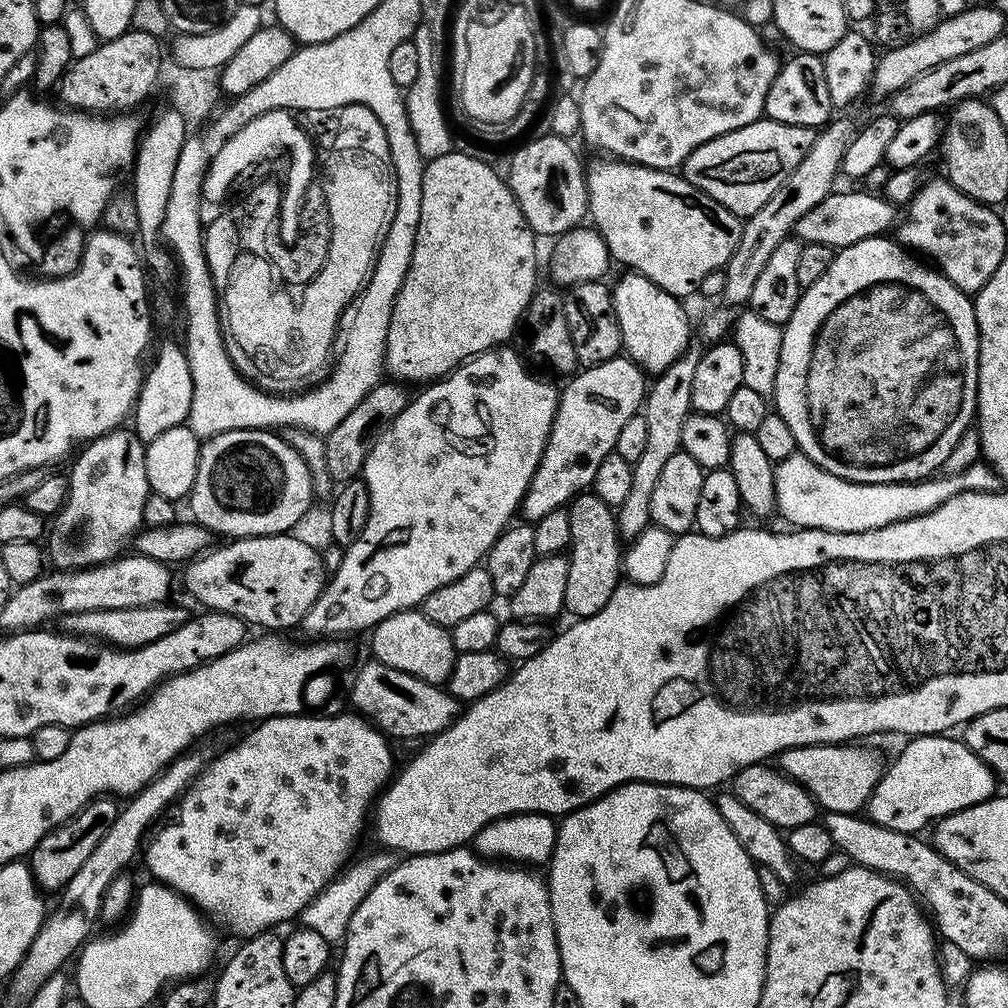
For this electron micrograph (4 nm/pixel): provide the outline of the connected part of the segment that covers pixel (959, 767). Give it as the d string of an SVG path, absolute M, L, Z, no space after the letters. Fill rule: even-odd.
M936 733L911 737L898 758L885 769L884 776L866 805L869 819L876 824L884 825L888 829L898 830L900 833L913 835L919 833L926 824L965 809L966 806L976 805L980 801L988 800L998 786L998 781L991 768L986 766L977 755L964 744L961 739L950 738L951 735Z

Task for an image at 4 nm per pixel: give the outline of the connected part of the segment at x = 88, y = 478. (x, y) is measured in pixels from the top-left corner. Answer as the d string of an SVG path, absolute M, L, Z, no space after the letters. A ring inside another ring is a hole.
M121 426L96 440L87 441L79 449L80 457L73 462L72 472L67 473L68 496L64 507L51 517L46 532L46 552L49 557L56 556L57 569L79 570L115 560L125 551L124 543L127 540L129 543L141 531L142 510L150 495L145 447L131 427ZM72 532L84 540L68 540Z

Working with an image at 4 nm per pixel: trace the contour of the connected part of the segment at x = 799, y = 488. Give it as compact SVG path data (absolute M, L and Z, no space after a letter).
M793 454L779 461L776 469L776 509L779 515L784 515L789 520L789 525L797 529L817 528L818 530L830 530L831 532L865 532L866 530L878 530L882 526L890 526L899 520L909 520L915 516L921 516L927 512L933 512L942 502L946 502L951 496L959 492L994 492L998 488L998 477L987 464L978 462L970 466L965 472L959 472L957 476L941 475L937 478L925 478L919 482L907 484L855 484L849 480L838 478L822 466L818 466L809 456Z

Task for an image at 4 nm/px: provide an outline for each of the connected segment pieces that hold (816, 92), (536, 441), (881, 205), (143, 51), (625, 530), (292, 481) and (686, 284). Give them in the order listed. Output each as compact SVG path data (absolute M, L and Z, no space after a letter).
M797 51L792 55L796 56L790 57L788 61L785 59L781 63L780 71L776 73L774 82L766 94L764 116L774 122L782 122L790 126L823 129L834 116L823 59L815 52Z
M512 346L491 348L482 354L472 356L469 360L459 364L453 372L429 383L425 388L428 388L425 392L420 392L417 396L415 393L409 399L406 410L402 410L402 414L398 414L389 424L384 425L380 435L372 441L369 447L362 473L362 479L368 488L368 497L370 498L366 526L360 531L360 537L353 544L344 548L342 566L338 566L338 570L331 573L330 579L324 585L324 591L314 602L313 608L304 616L302 630L308 635L305 637L336 638L341 635L339 632L365 631L364 633L367 633L386 618L423 605L424 599L430 594L434 594L434 590L438 590L438 586L446 586L446 582L454 582L454 578L462 578L462 574L466 574L466 570L477 567L485 559L498 537L513 523L512 515L514 517L517 515L520 503L524 500L526 490L540 465L540 459L556 417L556 407L560 401L558 388L547 384L544 380L539 380L520 361L519 354L512 349Z
M833 190L818 202L818 206L814 206L814 210L810 210L810 214L802 214L802 218L798 218L794 236L804 244L821 243L833 250L849 248L854 242L885 235L889 231L887 228L891 229L897 223L896 212L897 205L885 200L883 195Z
M129 30L113 40L97 43L93 52L71 61L59 79L59 103L89 114L124 114L151 94L159 76L159 42L148 32Z
M689 346L684 353L670 365L666 371L659 373L656 380L651 381L642 405L642 415L646 418L646 446L642 449L642 458L632 466L630 491L626 502L615 509L616 525L620 527L621 537L625 541L635 540L642 530L652 524L650 514L650 498L654 495L654 485L658 482L666 462L674 458L674 454L681 451L682 422L686 422L689 412L692 411L692 387L694 386L694 370L698 370L701 349Z
M262 428L230 430L207 437L200 445L198 474L190 493L191 519L222 538L289 533L314 503L312 494L314 472L280 434Z
M619 158L596 160L586 168L588 181L588 216L595 231L606 242L608 255L613 261L628 264L631 271L642 274L672 296L685 298L699 293L702 278L718 272L728 263L730 254L742 238L744 225L726 206L714 202L710 194L695 188L683 175L662 168L643 168L640 164L629 164Z

